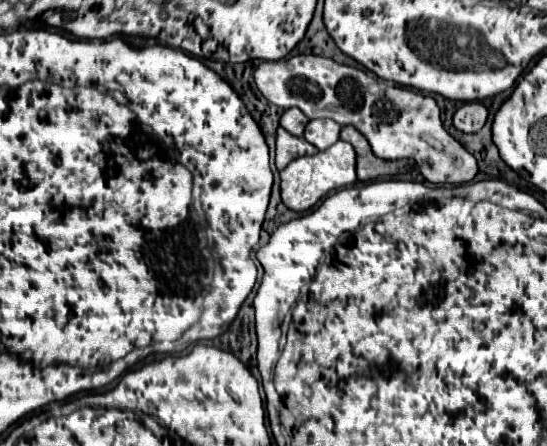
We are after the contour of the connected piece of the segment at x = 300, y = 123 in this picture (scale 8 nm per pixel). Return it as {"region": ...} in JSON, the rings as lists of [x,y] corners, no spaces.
{"region":[[[297,108],[285,110],[283,116],[281,116],[281,120],[279,120],[279,124],[281,124],[289,134],[293,134],[293,136],[303,136],[303,130],[305,130],[307,122],[309,122],[309,120],[305,118],[305,114],[301,114],[301,110],[297,110]]]}

